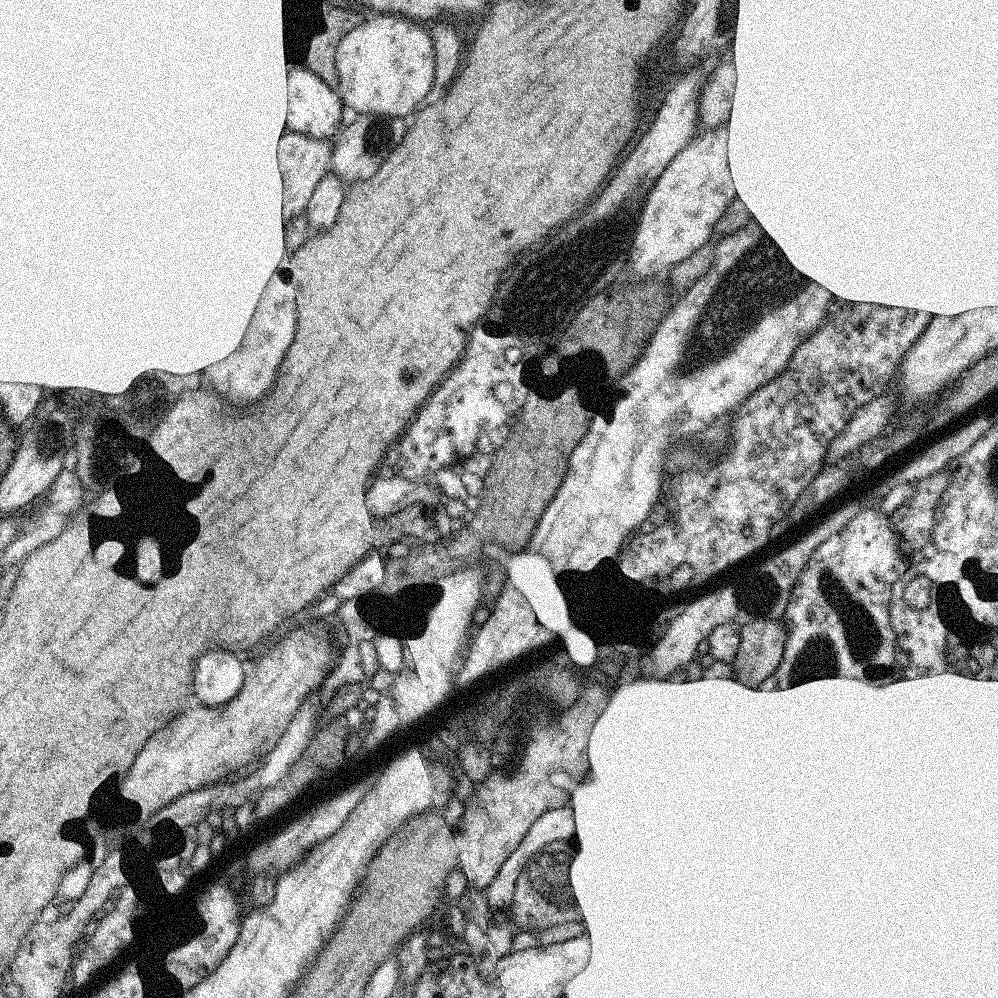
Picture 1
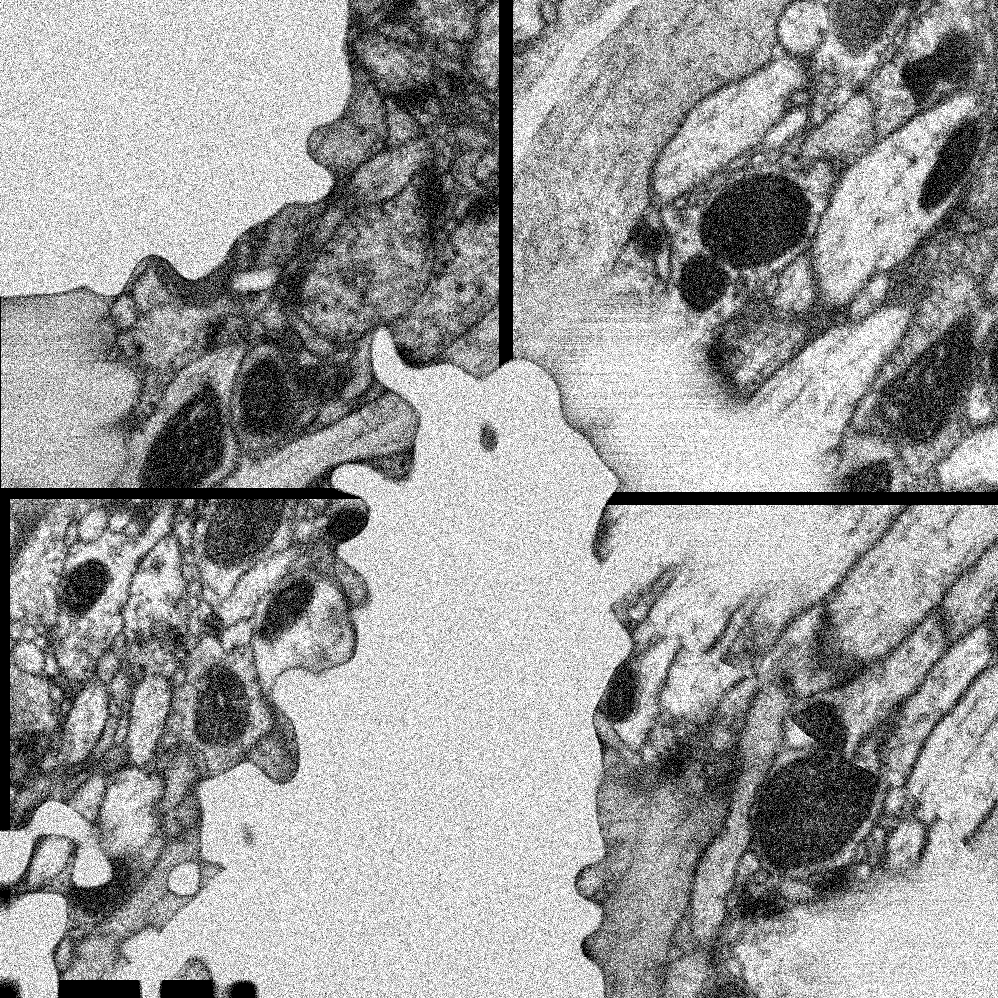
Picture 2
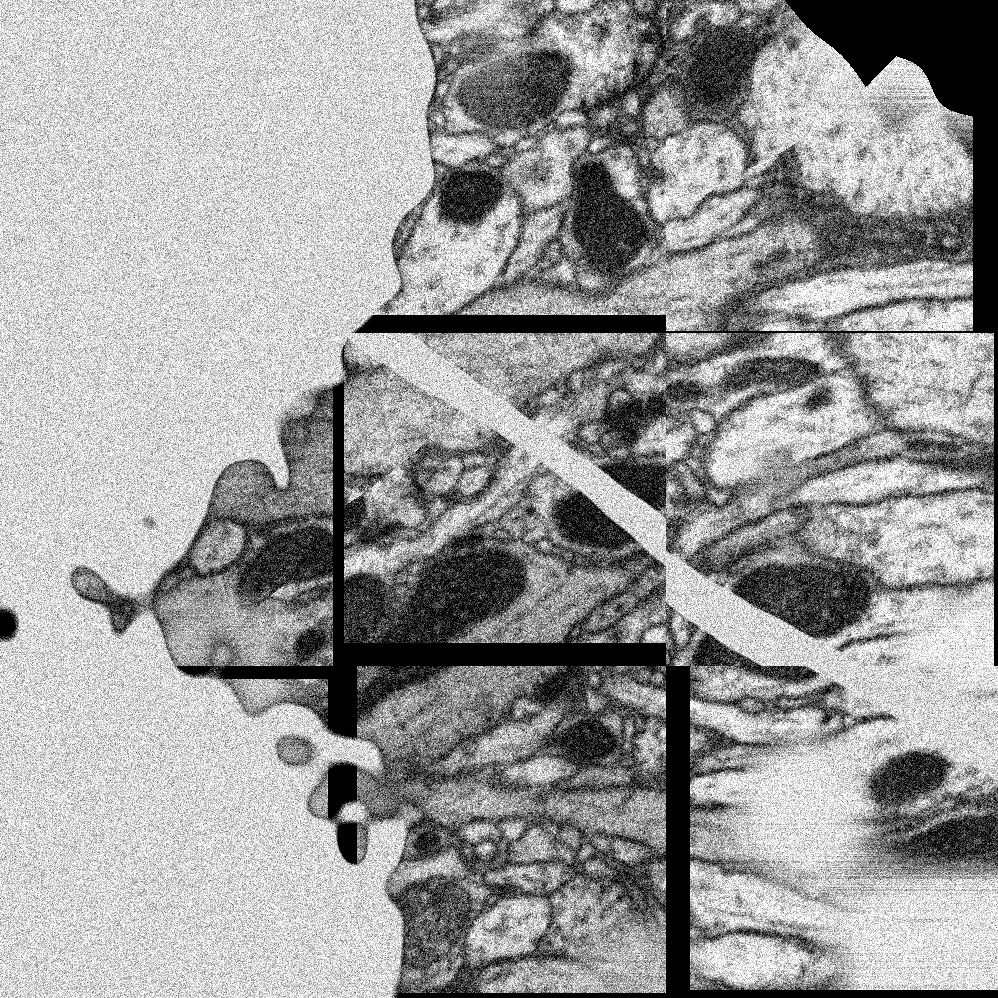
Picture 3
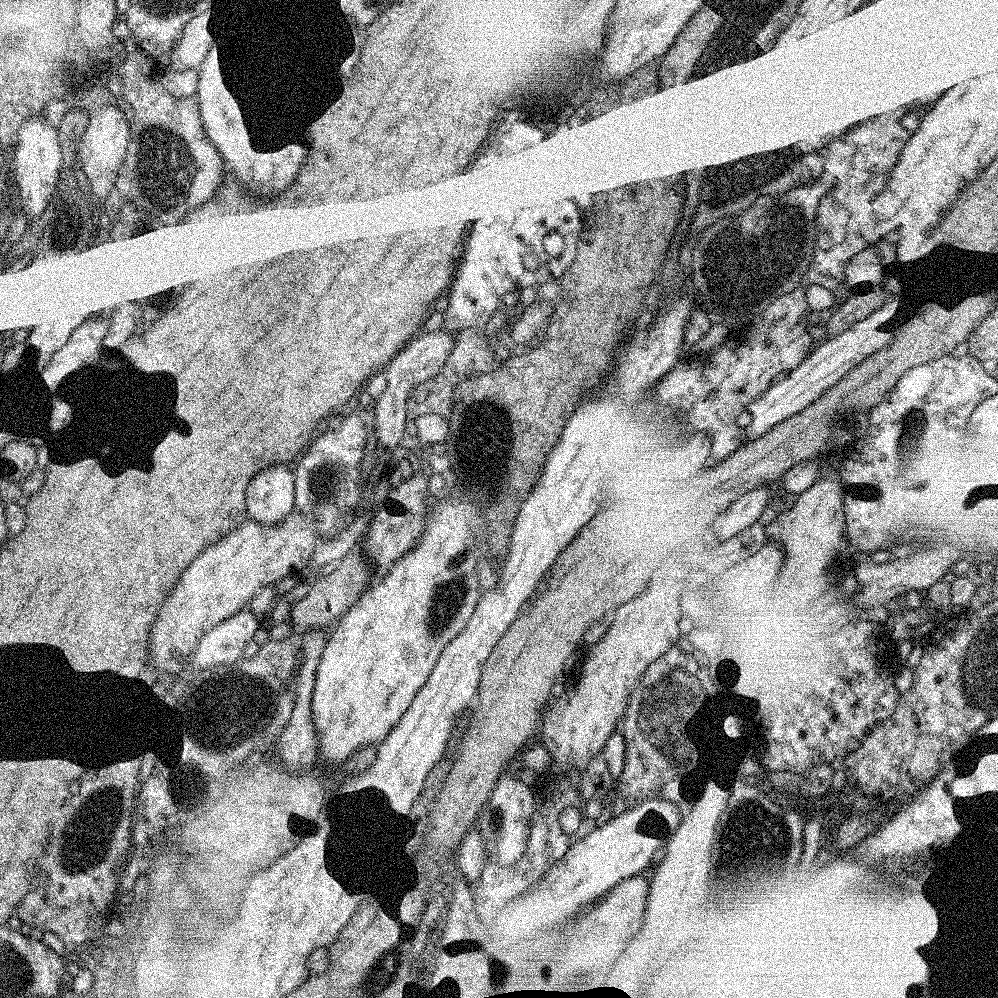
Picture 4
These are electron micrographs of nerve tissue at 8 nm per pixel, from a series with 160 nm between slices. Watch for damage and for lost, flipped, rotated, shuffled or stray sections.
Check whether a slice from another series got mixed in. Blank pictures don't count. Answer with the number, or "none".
none

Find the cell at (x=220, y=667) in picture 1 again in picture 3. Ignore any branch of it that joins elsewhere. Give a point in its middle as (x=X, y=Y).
(x=222, y=545)

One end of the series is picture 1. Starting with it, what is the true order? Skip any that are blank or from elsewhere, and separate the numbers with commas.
1, 4, 2, 3

